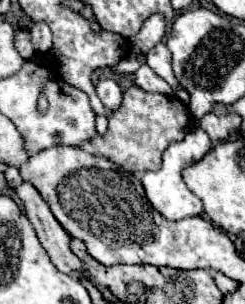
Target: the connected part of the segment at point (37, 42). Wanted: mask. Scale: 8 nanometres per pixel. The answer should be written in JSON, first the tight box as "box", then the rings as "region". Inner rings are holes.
{"box":[31,22,53,52],"region":[[[33,22],[31,24],[31,42],[37,52],[53,52],[51,44],[51,30],[45,22]]]}

